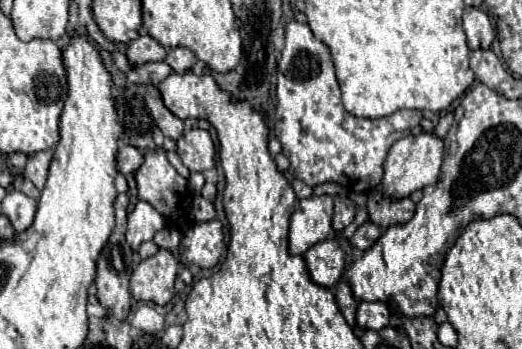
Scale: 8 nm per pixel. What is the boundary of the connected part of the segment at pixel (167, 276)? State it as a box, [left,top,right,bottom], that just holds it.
[129,248,181,306]

